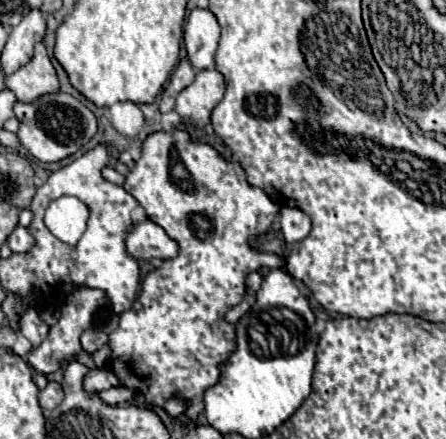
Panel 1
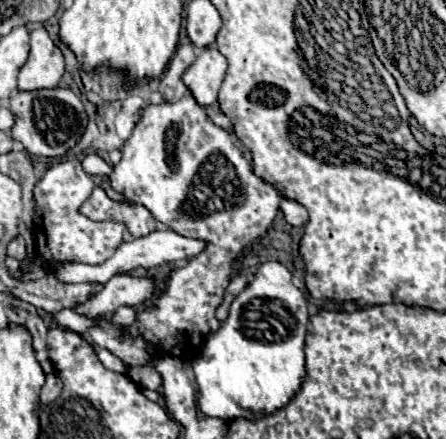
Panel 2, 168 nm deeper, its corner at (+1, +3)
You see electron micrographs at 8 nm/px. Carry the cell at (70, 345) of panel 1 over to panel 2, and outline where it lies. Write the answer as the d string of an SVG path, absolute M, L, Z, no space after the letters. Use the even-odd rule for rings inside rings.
M118 274L104 284L104 290L90 296L88 302L76 308L78 314L96 318L102 314L112 314L120 306L140 306L148 298L152 298L156 286L150 276L134 276L134 274Z

